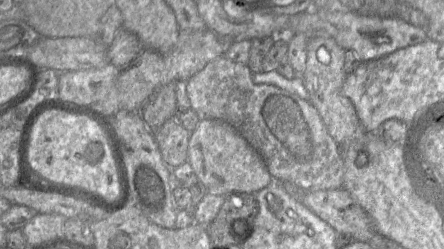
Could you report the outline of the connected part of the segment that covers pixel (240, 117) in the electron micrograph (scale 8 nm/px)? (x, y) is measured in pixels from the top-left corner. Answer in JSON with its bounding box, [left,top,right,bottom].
[186,55,344,192]

